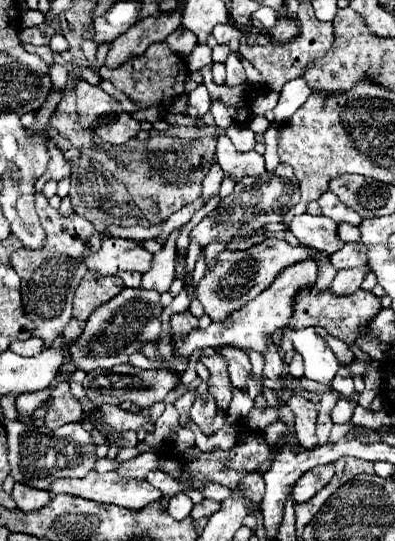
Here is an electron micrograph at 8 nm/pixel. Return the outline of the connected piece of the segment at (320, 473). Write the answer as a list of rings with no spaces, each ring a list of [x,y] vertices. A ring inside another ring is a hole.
[[[333,463],[329,465],[317,465],[313,469],[309,469],[309,473],[305,473],[293,487],[293,499],[297,503],[303,503],[303,501],[309,501],[323,485],[327,485],[331,481],[335,473],[335,467]]]

